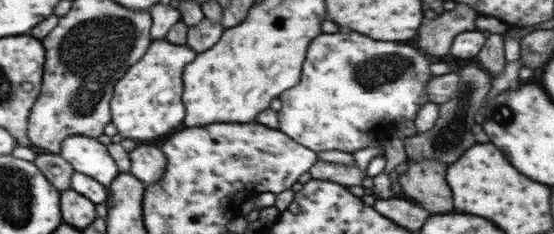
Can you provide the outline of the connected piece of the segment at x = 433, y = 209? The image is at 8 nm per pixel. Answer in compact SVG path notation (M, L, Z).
M406 160L407 169L398 175L403 194L431 214L447 214L453 210L451 192L445 182L445 166L433 160Z

